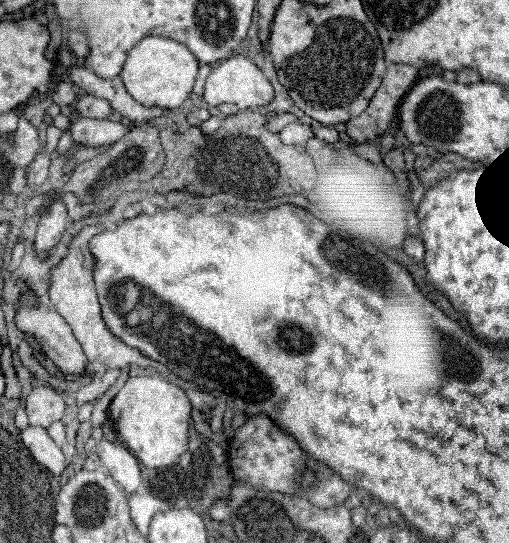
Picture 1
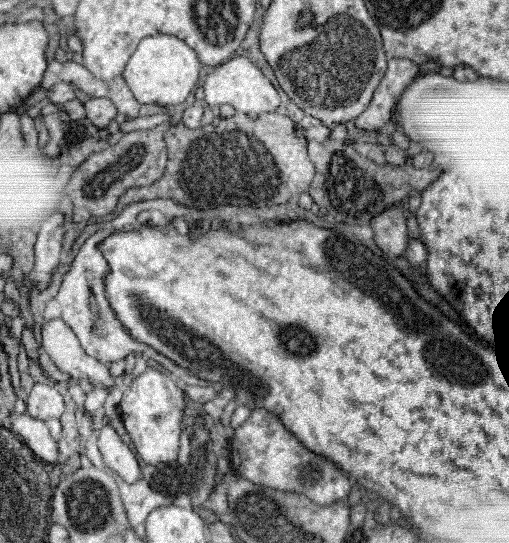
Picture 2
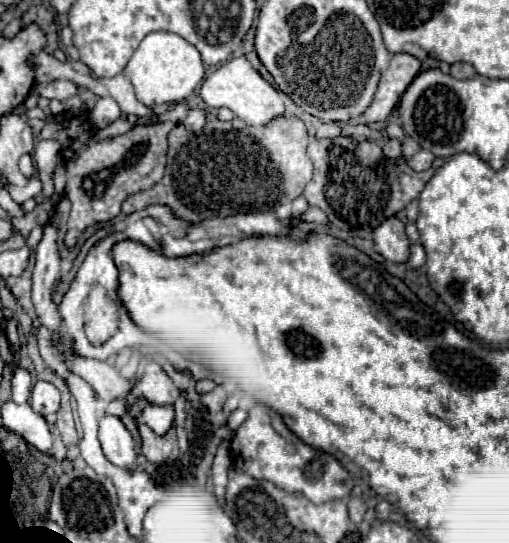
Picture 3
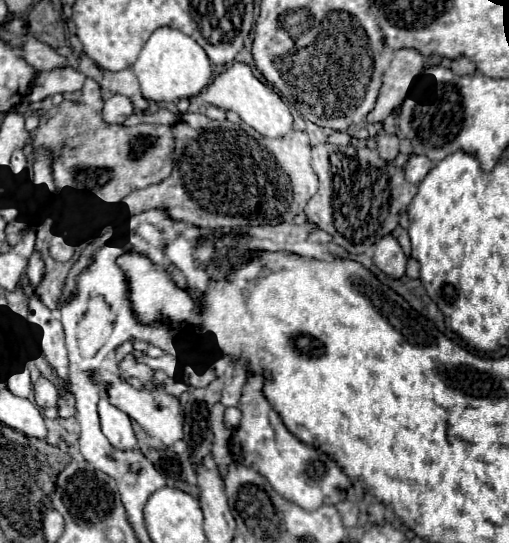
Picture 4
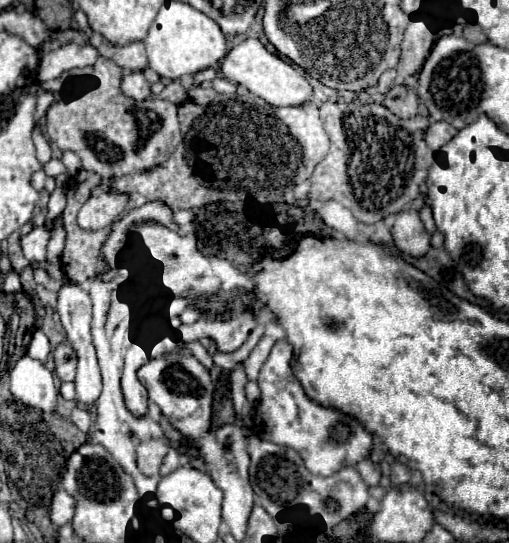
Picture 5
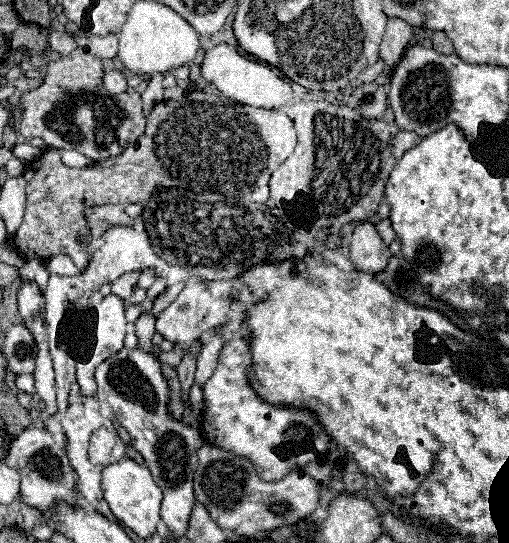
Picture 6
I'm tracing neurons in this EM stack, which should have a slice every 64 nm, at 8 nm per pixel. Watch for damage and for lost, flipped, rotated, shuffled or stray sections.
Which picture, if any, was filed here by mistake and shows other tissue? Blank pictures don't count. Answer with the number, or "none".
none

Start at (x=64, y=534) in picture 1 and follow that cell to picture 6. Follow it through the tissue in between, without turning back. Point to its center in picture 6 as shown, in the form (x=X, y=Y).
(x=2, y=487)

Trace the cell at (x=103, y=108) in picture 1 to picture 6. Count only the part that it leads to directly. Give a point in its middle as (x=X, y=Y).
(x=115, y=82)

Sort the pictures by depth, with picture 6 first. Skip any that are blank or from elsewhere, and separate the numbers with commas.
6, 5, 4, 3, 2, 1

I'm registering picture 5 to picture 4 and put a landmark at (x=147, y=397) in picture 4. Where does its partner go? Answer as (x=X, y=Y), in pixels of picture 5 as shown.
(x=170, y=372)

